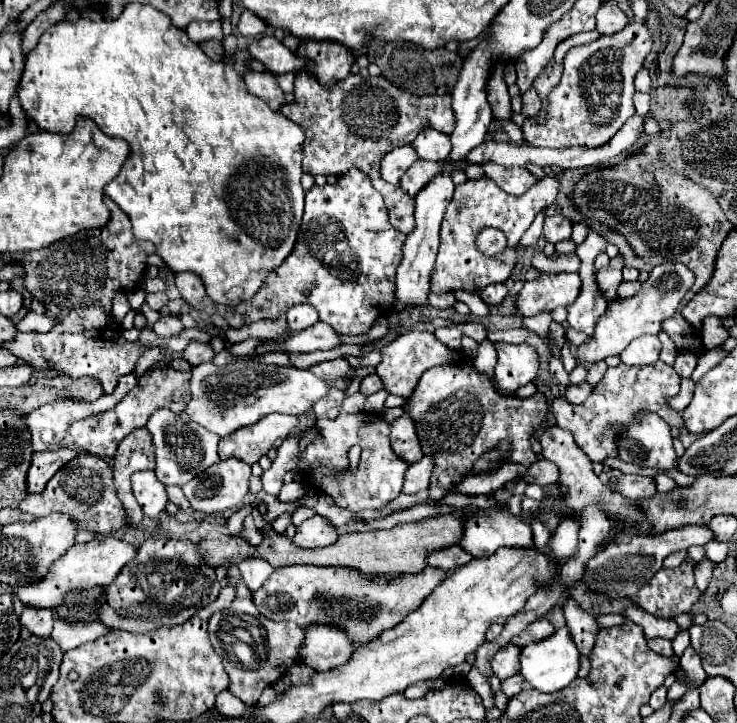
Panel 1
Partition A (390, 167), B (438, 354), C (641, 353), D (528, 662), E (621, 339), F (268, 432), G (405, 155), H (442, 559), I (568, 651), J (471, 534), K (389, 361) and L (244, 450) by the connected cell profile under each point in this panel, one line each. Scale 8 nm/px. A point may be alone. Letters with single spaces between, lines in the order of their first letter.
A G
B K
C
D I
E
F L
H
J

